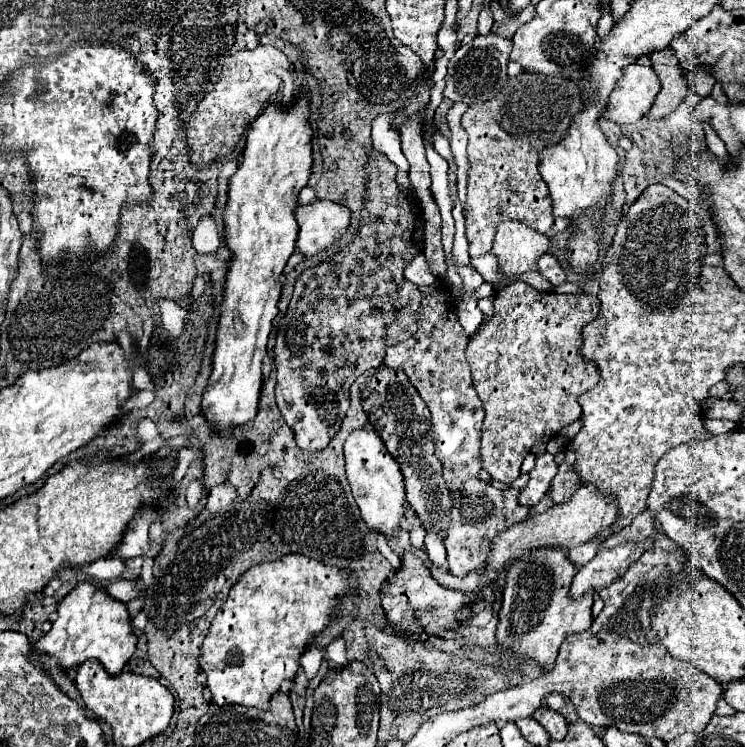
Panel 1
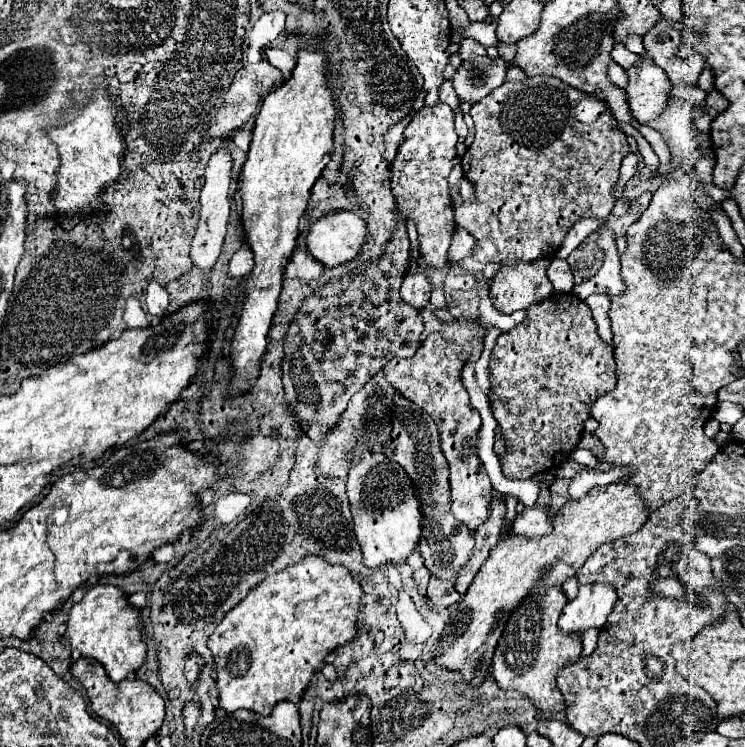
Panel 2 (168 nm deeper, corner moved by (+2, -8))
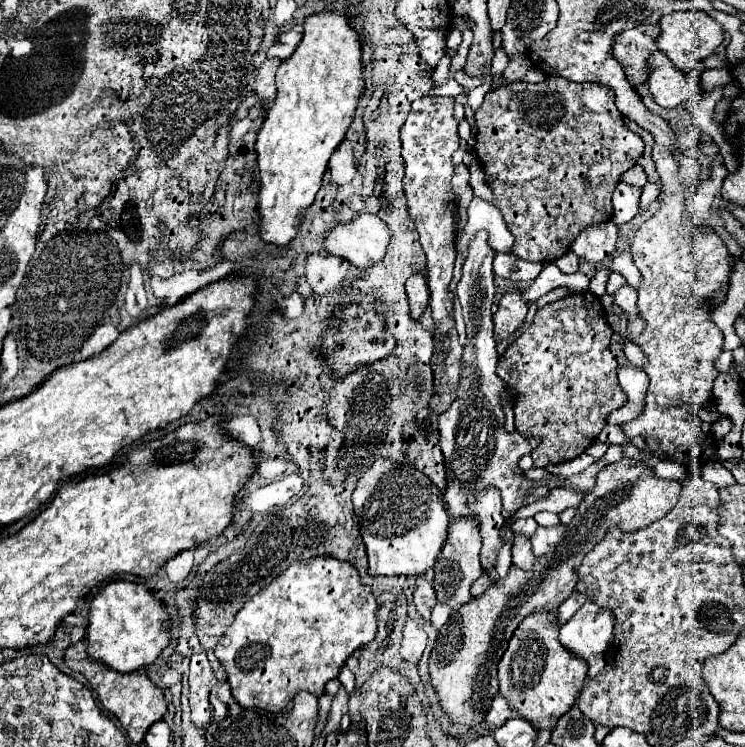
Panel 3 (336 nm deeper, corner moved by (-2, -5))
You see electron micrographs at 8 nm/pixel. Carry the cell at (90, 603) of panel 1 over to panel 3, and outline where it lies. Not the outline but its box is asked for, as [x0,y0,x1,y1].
[87,580,169,672]

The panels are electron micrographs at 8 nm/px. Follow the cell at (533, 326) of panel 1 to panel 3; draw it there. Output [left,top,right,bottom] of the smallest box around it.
[499,292,627,468]

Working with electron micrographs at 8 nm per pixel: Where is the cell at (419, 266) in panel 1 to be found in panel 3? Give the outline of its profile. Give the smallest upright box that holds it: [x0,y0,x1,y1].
[405,274,429,320]

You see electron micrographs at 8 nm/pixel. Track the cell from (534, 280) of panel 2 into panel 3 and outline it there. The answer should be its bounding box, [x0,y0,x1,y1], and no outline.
[493,290,527,338]

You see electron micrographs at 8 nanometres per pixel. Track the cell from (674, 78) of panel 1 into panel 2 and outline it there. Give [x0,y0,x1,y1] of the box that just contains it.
[643,19,705,101]

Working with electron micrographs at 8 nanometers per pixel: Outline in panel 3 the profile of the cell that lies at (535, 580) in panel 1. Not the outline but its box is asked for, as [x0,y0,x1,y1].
[499,610,587,730]

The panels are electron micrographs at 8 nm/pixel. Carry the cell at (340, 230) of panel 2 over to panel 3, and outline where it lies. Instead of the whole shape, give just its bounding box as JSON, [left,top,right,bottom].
[325,214,391,268]

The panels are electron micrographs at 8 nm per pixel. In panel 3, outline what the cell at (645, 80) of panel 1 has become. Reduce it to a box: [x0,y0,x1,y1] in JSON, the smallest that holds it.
[647,50,701,108]

